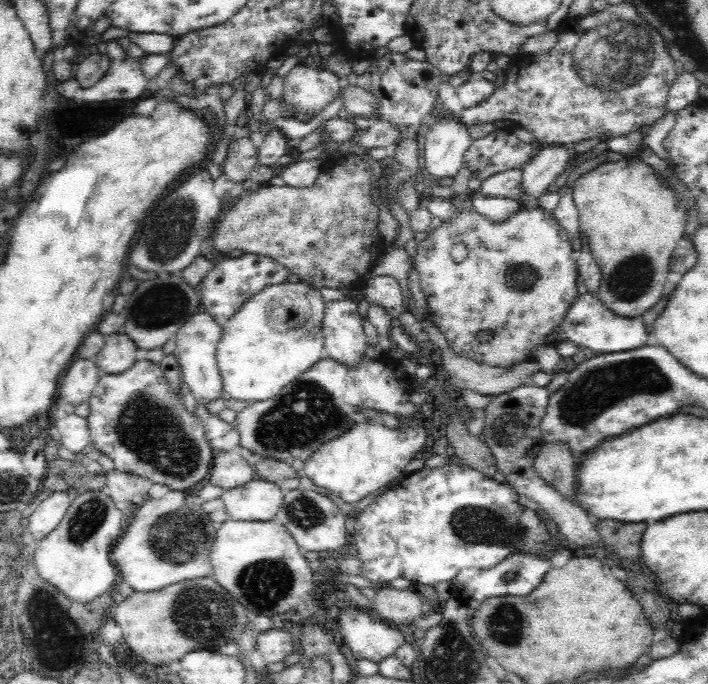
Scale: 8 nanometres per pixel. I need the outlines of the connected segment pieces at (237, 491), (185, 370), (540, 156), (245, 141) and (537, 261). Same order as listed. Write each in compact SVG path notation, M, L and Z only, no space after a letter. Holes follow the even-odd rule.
M256 478L244 486L225 490L221 499L232 521L266 522L278 514L283 494L279 485Z
M200 303L196 314L192 314L188 320L176 330L174 340L176 347L173 351L176 363L180 365L183 382L186 382L200 405L205 405L210 400L220 398L222 394L222 377L216 365L216 350L223 327Z
M563 145L541 149L521 168L522 192L537 199L546 194L550 184L570 166L573 156L571 148Z
M250 137L239 138L230 144L222 173L232 182L243 182L250 177L258 163L258 151Z
M465 205L463 208L460 208L452 220L440 224L440 226L428 234L425 240L417 244L417 254L414 262L414 266L416 266L416 270L420 275L421 290L428 304L428 318L440 328L440 332L444 334L449 347L458 356L496 367L507 367L526 361L528 359L528 352L534 350L536 346L544 345L546 334L552 332L554 328L558 328L558 324L564 318L564 312L570 308L572 300L579 294L576 289L576 276L578 276L577 261L574 257L572 247L568 243L569 233L567 230L555 219L553 214L546 213L541 208L534 208L534 210L522 209L515 215L510 220L506 220L506 222L493 224L490 220L484 218L484 216L476 213L473 207ZM458 243L463 243L468 250L468 256L460 264L454 263L450 255L452 247ZM480 330L492 330L494 337L489 342L480 343L476 340L476 332L480 332Z

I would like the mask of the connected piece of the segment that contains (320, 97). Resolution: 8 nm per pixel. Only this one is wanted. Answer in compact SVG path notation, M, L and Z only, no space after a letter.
M296 66L284 77L281 96L297 114L295 118L306 122L336 99L341 85L341 79L328 69L315 70L310 66Z

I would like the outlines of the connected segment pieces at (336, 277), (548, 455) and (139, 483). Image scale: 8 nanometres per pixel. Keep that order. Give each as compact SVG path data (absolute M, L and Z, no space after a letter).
M330 150L324 155L324 166L318 178L308 188L264 184L243 193L224 218L216 222L211 238L212 249L226 254L231 250L241 250L242 254L270 257L289 274L298 274L300 281L319 291L349 288L364 272L368 272L376 256L384 250L384 241L377 231L378 208L370 196L377 173L372 169L372 159L365 155Z
M552 442L544 443L541 447L540 454L534 459L534 468L538 471L538 475L548 482L548 485L552 485L562 496L565 496L571 502L576 501L575 489L575 472L576 464L575 458L570 453L570 447L566 443Z
M113 471L105 475L108 478L108 488L110 488L110 497L114 504L122 506L122 502L128 502L133 499L134 495L148 496L153 484L144 478L123 474L122 472Z

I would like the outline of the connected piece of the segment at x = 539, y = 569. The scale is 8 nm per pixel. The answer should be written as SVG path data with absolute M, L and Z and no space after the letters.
M512 554L502 562L490 568L472 567L462 569L450 580L450 594L456 596L465 604L470 602L484 602L492 596L528 596L544 578L544 574L550 570L550 559L531 556L530 554Z

